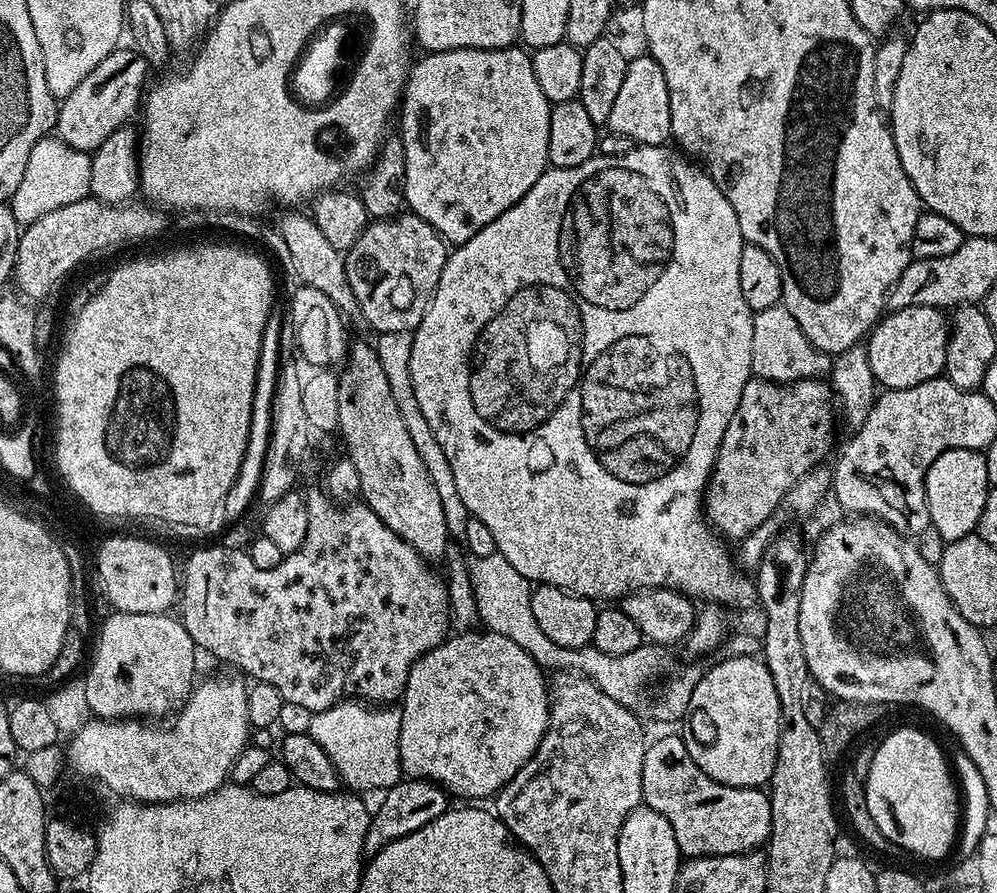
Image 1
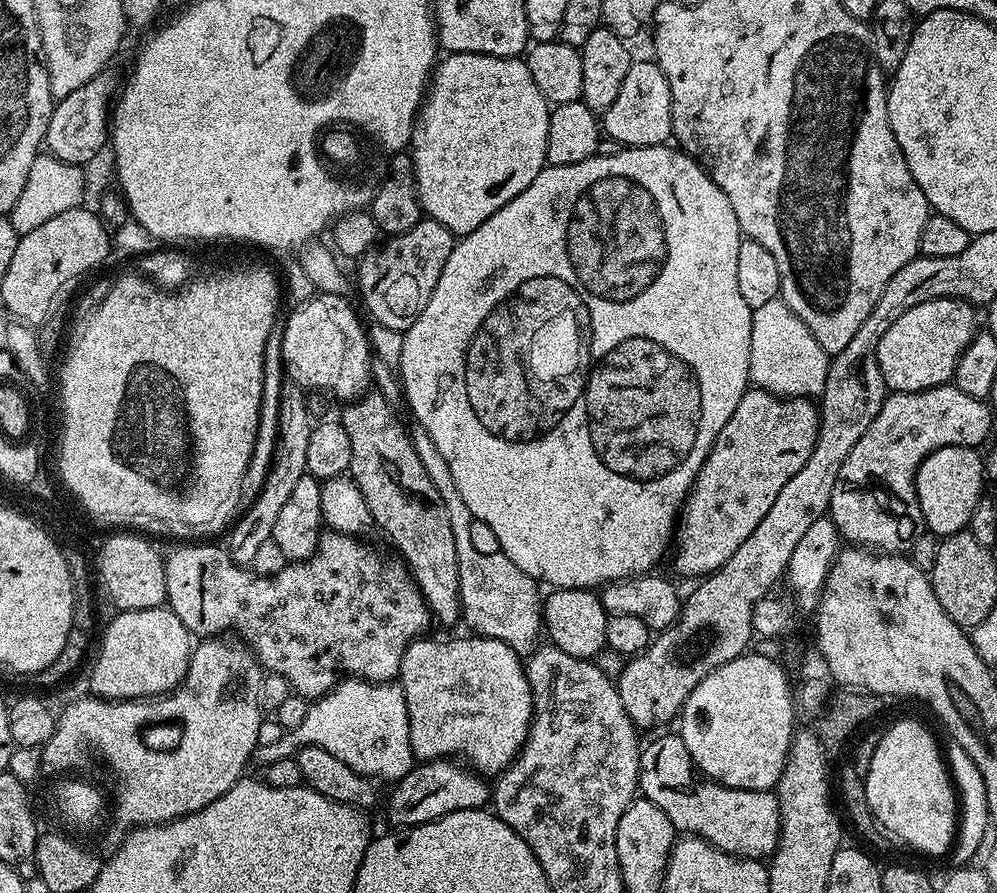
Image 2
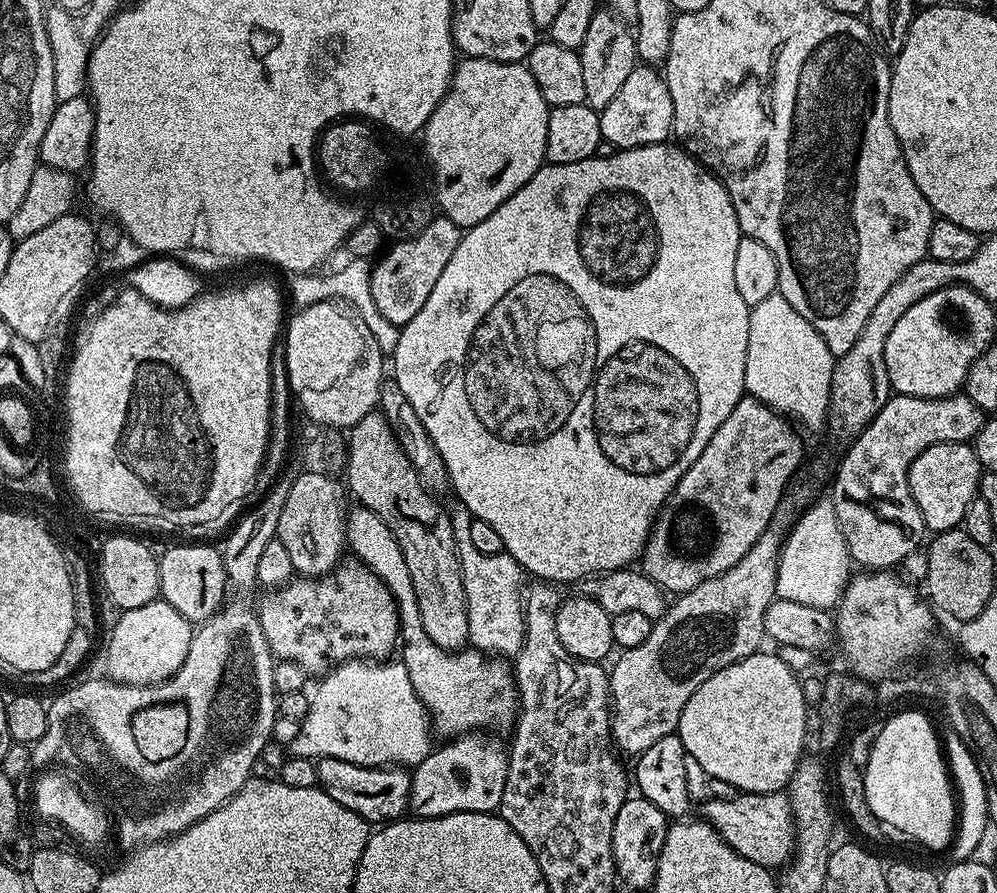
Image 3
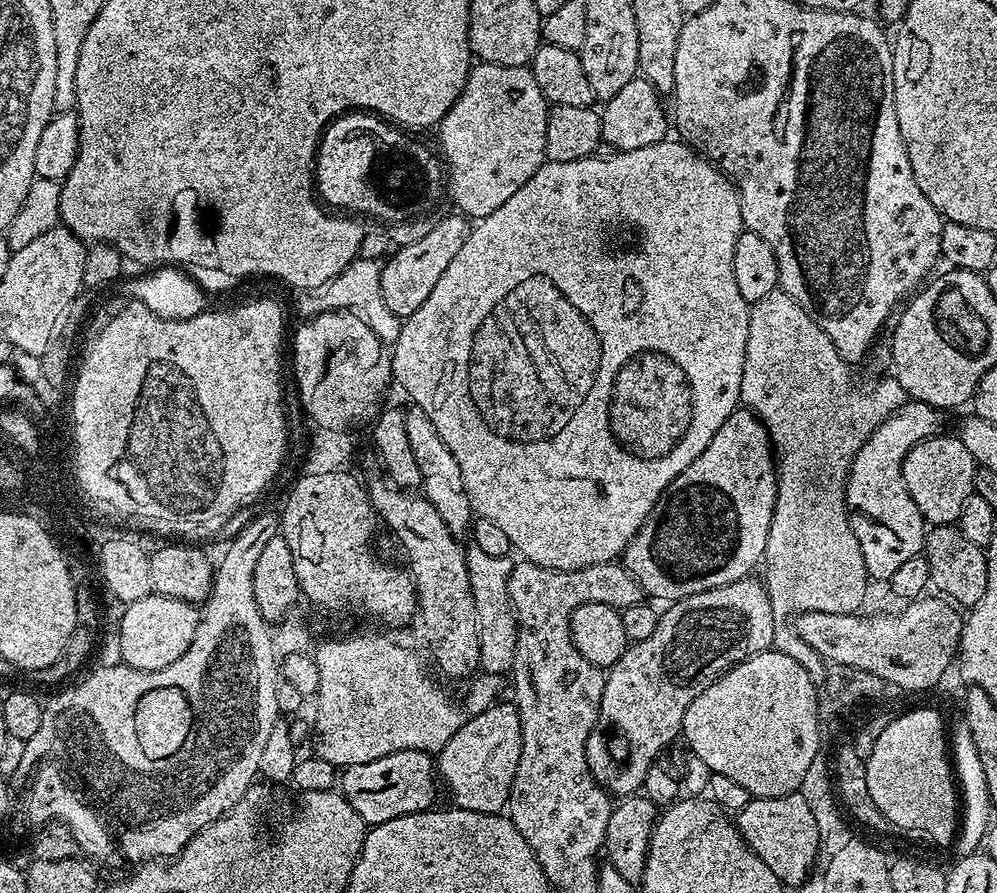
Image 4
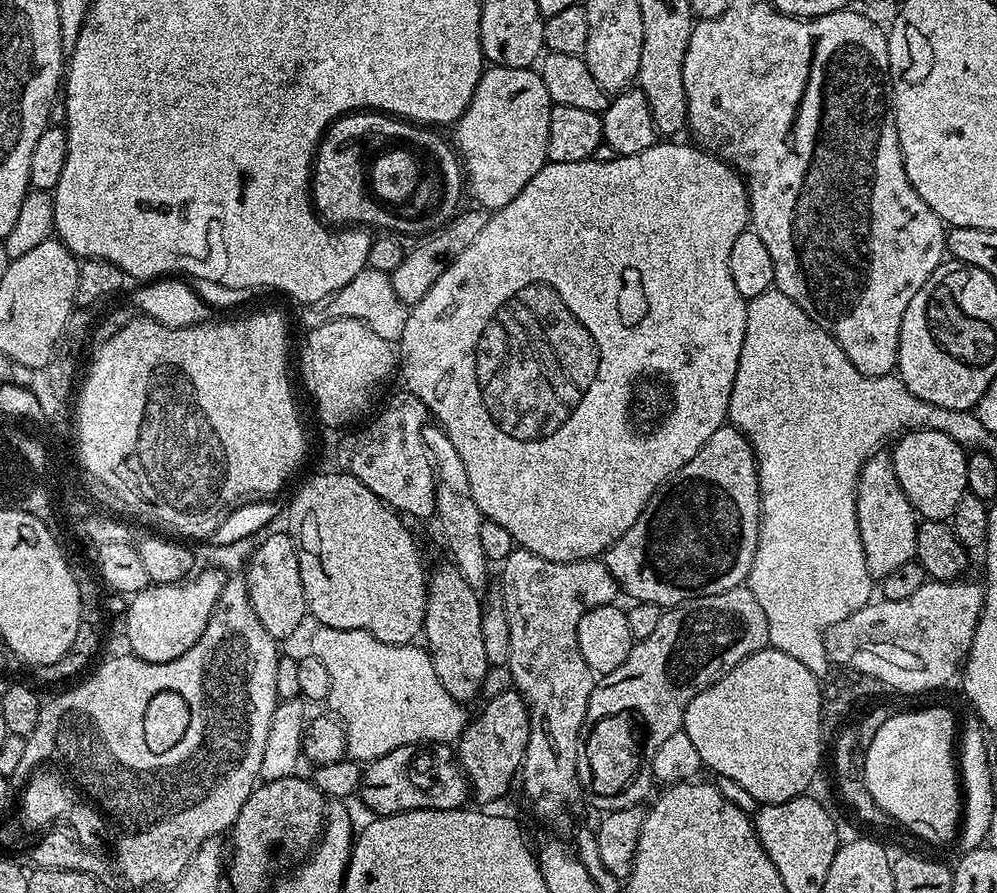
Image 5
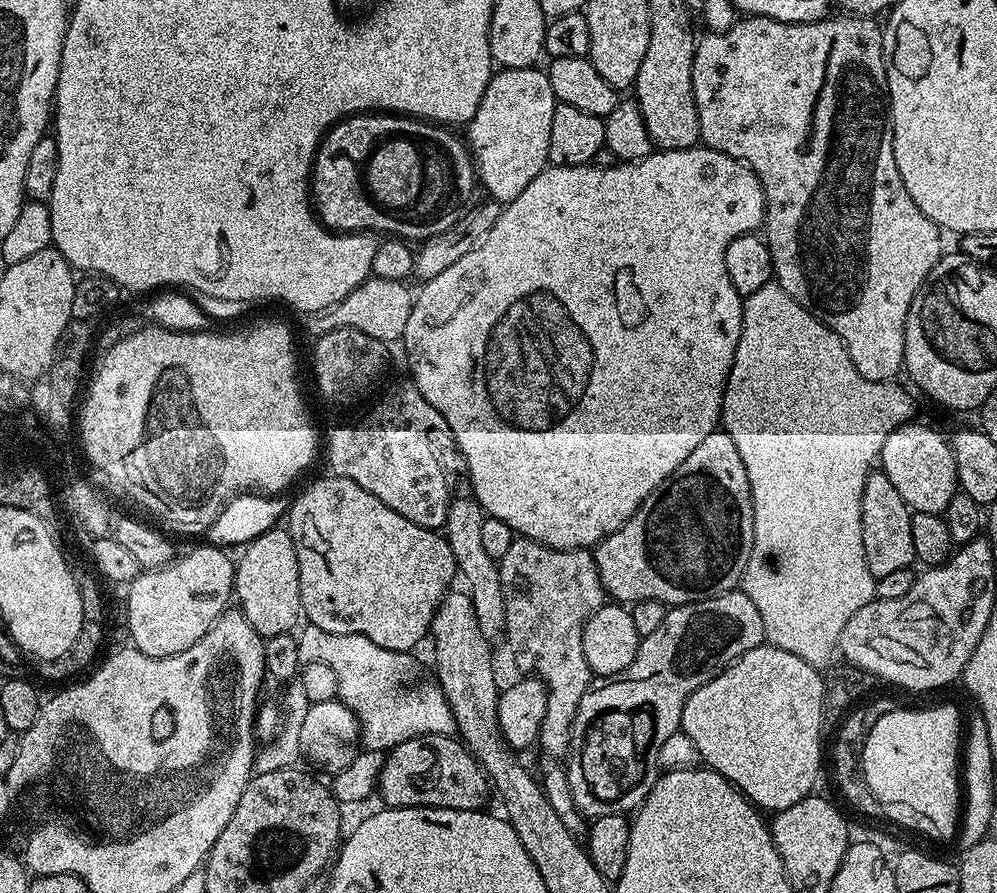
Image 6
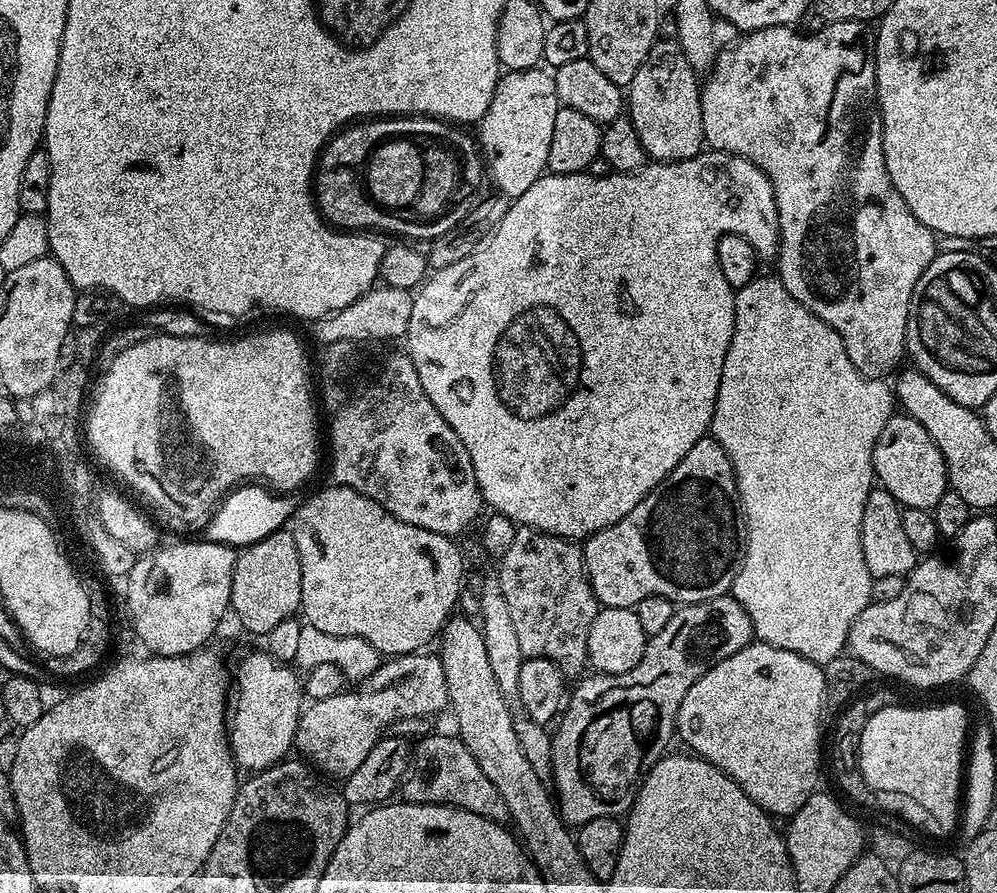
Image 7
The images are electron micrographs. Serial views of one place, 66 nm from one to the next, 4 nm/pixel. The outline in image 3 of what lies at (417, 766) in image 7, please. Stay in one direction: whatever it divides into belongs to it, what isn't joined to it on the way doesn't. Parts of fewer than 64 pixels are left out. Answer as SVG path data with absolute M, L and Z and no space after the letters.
M320 758L315 761L316 782L322 791L330 794L334 802L354 810L369 822L391 822L399 820L408 812L408 795L412 773L407 768L389 766L387 768L367 768L354 762L342 762L342 758Z

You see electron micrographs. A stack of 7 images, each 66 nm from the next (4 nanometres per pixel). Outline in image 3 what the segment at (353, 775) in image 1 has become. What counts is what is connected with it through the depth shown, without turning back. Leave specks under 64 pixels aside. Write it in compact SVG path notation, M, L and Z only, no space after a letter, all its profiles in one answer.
M345 660L335 665L311 693L308 712L299 721L295 753L312 758L342 758L367 768L399 766L409 770L432 753L434 736L424 704L410 686L402 662Z

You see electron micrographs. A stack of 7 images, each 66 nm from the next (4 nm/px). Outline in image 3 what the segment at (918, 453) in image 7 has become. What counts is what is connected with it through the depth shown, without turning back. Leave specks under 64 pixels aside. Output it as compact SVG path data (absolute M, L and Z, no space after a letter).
M968 442L935 444L914 458L908 468L908 485L929 533L945 532L963 525L966 506L970 506L970 502L979 493L981 475L975 447Z

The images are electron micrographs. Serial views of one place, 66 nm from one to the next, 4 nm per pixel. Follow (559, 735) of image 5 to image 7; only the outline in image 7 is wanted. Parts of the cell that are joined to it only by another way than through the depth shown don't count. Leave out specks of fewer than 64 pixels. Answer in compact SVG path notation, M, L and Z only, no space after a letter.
M520 526L516 529L510 550L506 550L504 557L499 560L498 568L502 594L510 606L511 621L514 622L515 637L518 638L522 656L529 660L549 660L560 667L565 677L579 677L585 671L583 668L586 668L585 645L590 634L590 622L594 622L602 607L588 581L581 545L565 540L563 536L549 536L536 528Z

